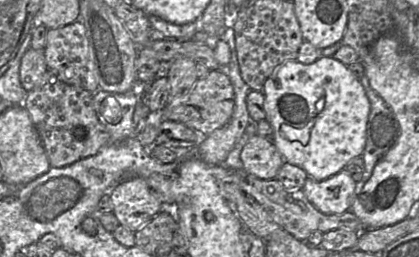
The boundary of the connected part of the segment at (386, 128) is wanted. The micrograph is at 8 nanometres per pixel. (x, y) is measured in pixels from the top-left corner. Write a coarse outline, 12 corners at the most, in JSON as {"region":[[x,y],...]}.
{"region":[[360,82],[370,101],[364,172],[357,190],[375,165],[395,145],[399,123],[392,109]]}

